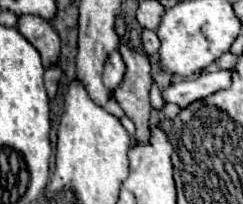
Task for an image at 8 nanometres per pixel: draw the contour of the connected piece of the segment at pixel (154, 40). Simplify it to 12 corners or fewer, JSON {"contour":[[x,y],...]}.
{"contour":[[142,30],[142,46],[150,56],[158,52],[160,40],[154,30]]}

